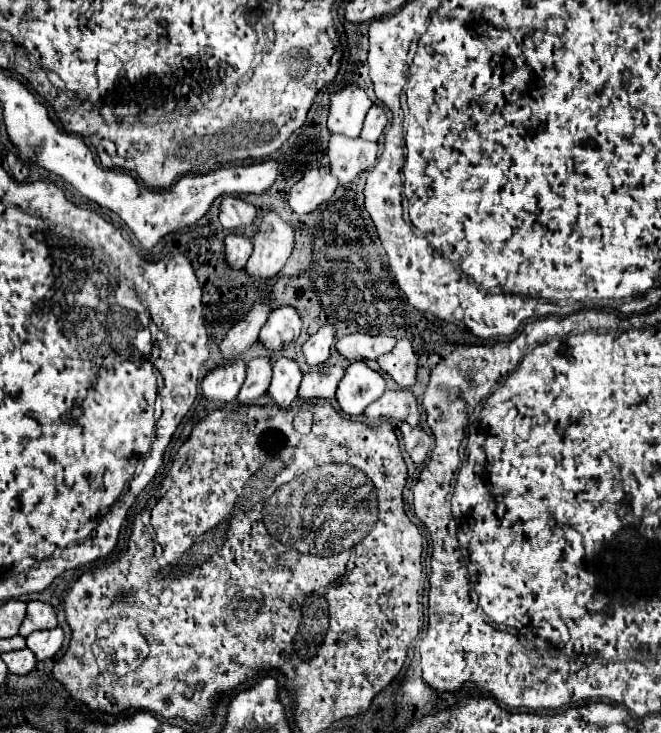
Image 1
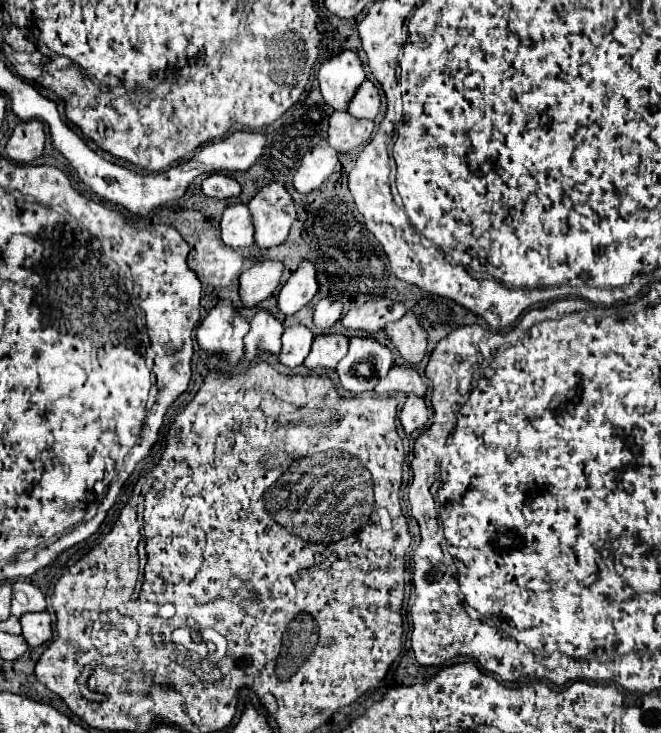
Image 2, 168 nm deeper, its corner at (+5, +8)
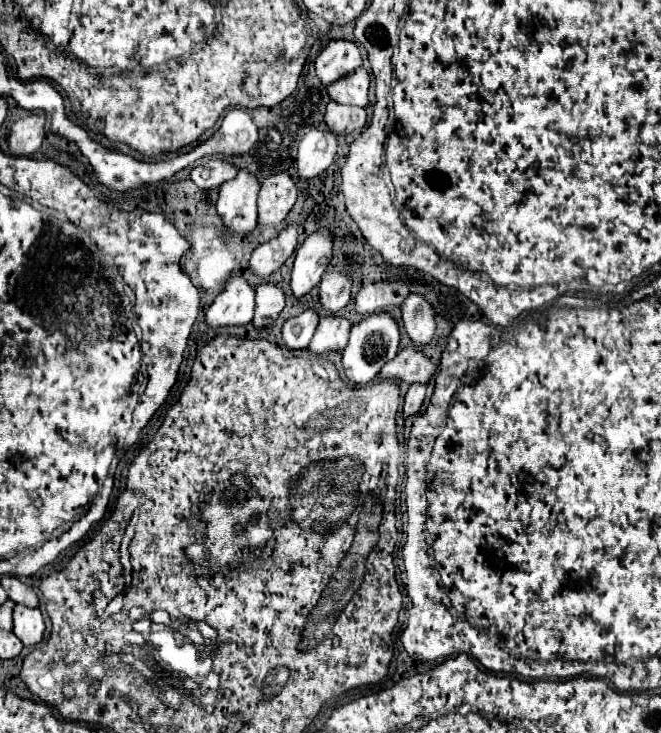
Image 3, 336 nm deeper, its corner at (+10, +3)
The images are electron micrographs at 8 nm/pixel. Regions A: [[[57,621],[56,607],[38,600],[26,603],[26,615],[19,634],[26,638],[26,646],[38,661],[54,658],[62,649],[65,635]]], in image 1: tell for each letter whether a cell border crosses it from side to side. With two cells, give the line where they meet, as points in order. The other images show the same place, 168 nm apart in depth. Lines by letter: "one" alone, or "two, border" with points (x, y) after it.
A: two, border (57, 626), (34, 630), (26, 638)

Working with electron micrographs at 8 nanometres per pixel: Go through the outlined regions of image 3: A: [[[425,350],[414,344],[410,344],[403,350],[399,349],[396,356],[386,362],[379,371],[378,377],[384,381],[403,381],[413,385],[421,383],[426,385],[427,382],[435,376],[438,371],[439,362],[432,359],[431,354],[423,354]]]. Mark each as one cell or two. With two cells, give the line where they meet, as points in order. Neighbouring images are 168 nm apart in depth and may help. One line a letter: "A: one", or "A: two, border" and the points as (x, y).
A: one

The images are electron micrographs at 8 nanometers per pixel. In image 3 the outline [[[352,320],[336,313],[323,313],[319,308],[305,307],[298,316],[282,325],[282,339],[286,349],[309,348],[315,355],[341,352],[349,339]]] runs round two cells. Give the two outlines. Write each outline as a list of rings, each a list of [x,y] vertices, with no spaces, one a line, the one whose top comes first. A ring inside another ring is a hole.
[[[305,307],[298,316],[286,320],[282,325],[283,346],[293,351],[308,348],[321,317],[319,308]]]
[[[323,313],[308,348],[317,356],[323,356],[327,352],[342,353],[352,326],[353,321],[346,317],[336,313]]]

